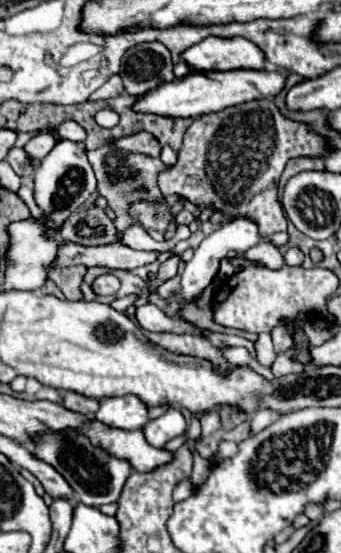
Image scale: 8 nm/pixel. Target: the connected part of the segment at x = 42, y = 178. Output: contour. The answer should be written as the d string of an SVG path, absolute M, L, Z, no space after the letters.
M59 139L55 143L55 147L49 151L49 155L39 163L33 183L35 183L33 191L35 191L37 205L45 211L47 217L51 217L59 225L59 229L61 229L63 221L79 205L83 205L91 197L91 193L97 189L97 179L87 161L85 147L81 143L75 143L69 139Z

